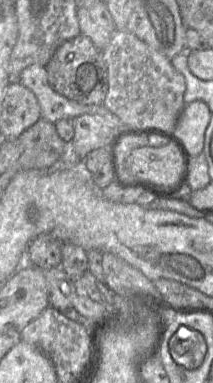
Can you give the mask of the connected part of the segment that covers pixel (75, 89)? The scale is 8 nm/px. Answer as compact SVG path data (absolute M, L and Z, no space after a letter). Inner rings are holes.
M79 34L61 44L45 66L51 88L82 105L104 105L108 92L108 67L102 50L89 37Z

